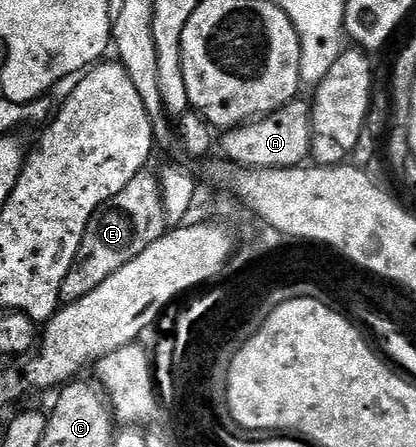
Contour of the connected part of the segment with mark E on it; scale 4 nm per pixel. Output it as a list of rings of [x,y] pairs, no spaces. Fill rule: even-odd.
[[[144,171],[133,175],[133,179],[129,179],[129,184],[122,191],[117,191],[117,195],[113,195],[113,199],[106,201],[93,215],[93,219],[89,219],[89,227],[85,231],[85,239],[81,239],[77,259],[73,263],[69,275],[65,275],[65,283],[61,283],[60,302],[85,299],[85,295],[89,295],[89,291],[93,291],[93,287],[105,283],[105,279],[109,279],[109,275],[113,275],[113,271],[125,267],[125,263],[129,263],[129,259],[137,259],[137,255],[141,255],[141,251],[145,251],[145,247],[149,247],[149,243],[157,243],[157,239],[161,239],[167,232],[169,222],[163,206],[160,174],[151,172]]]

